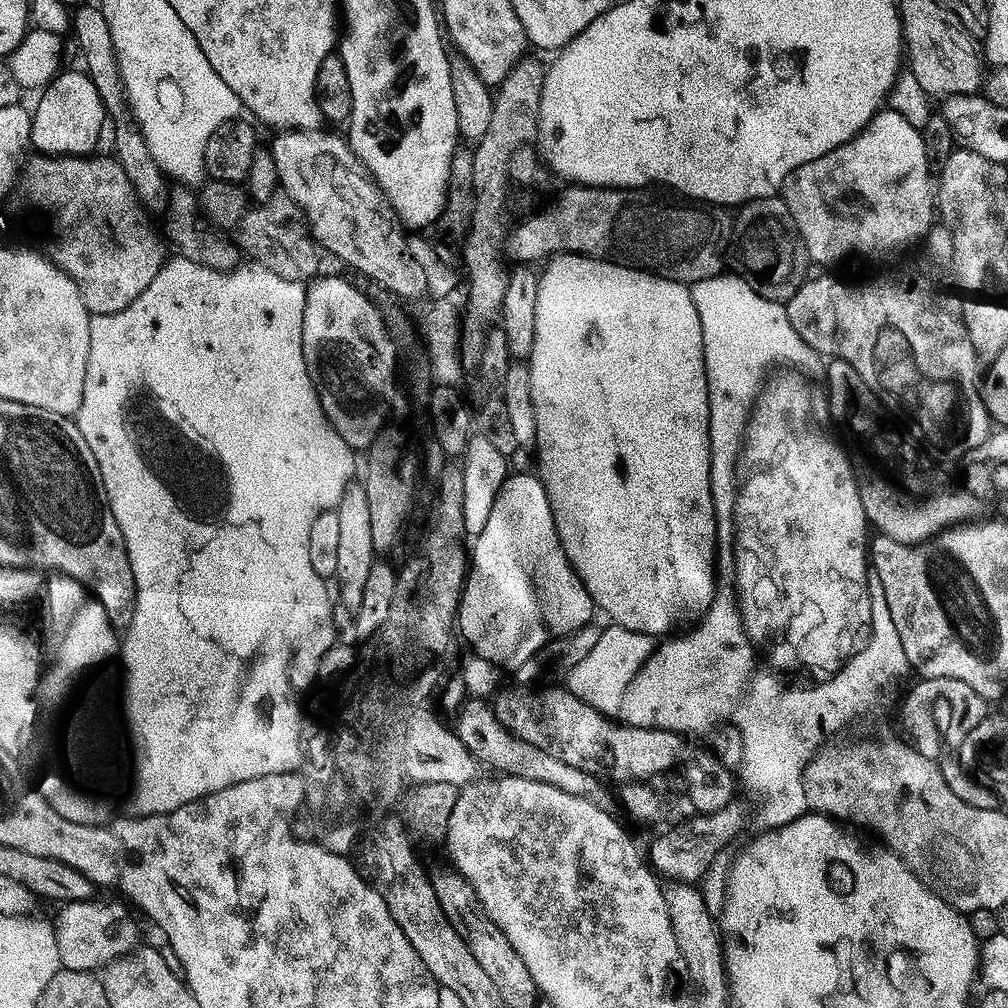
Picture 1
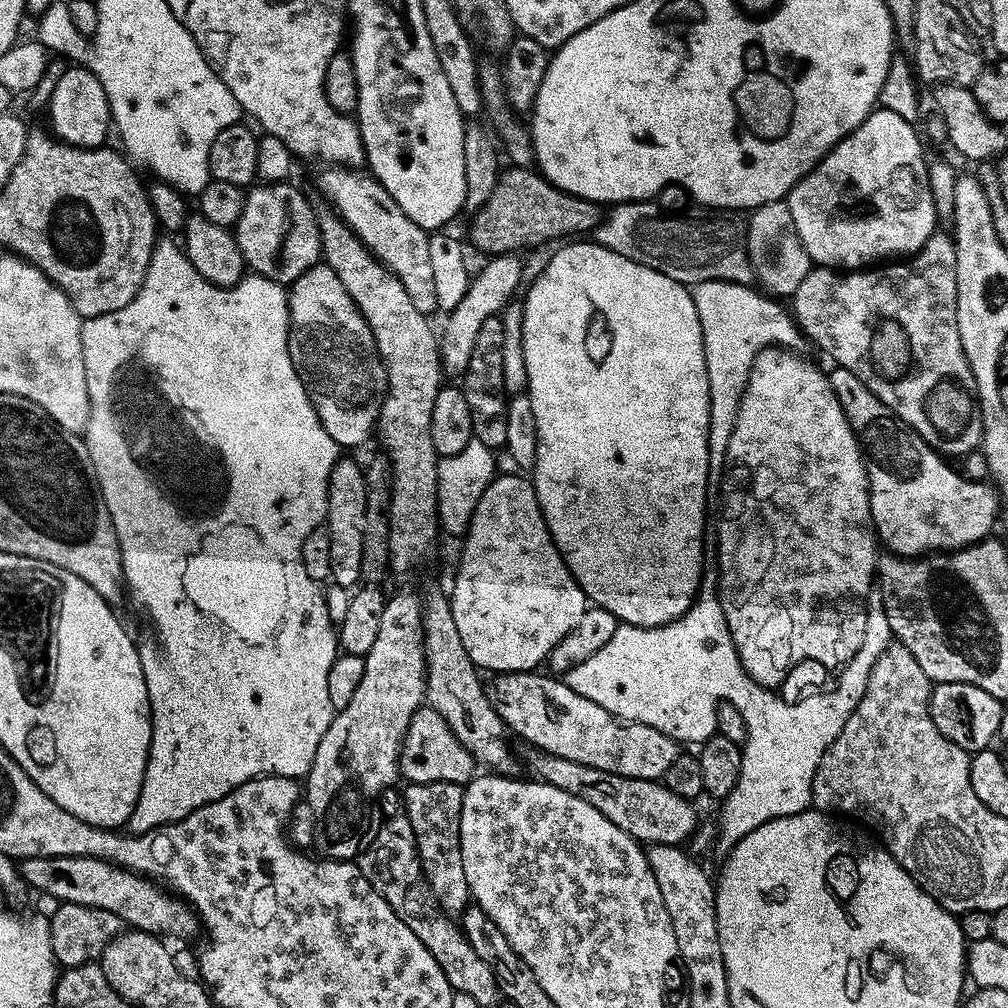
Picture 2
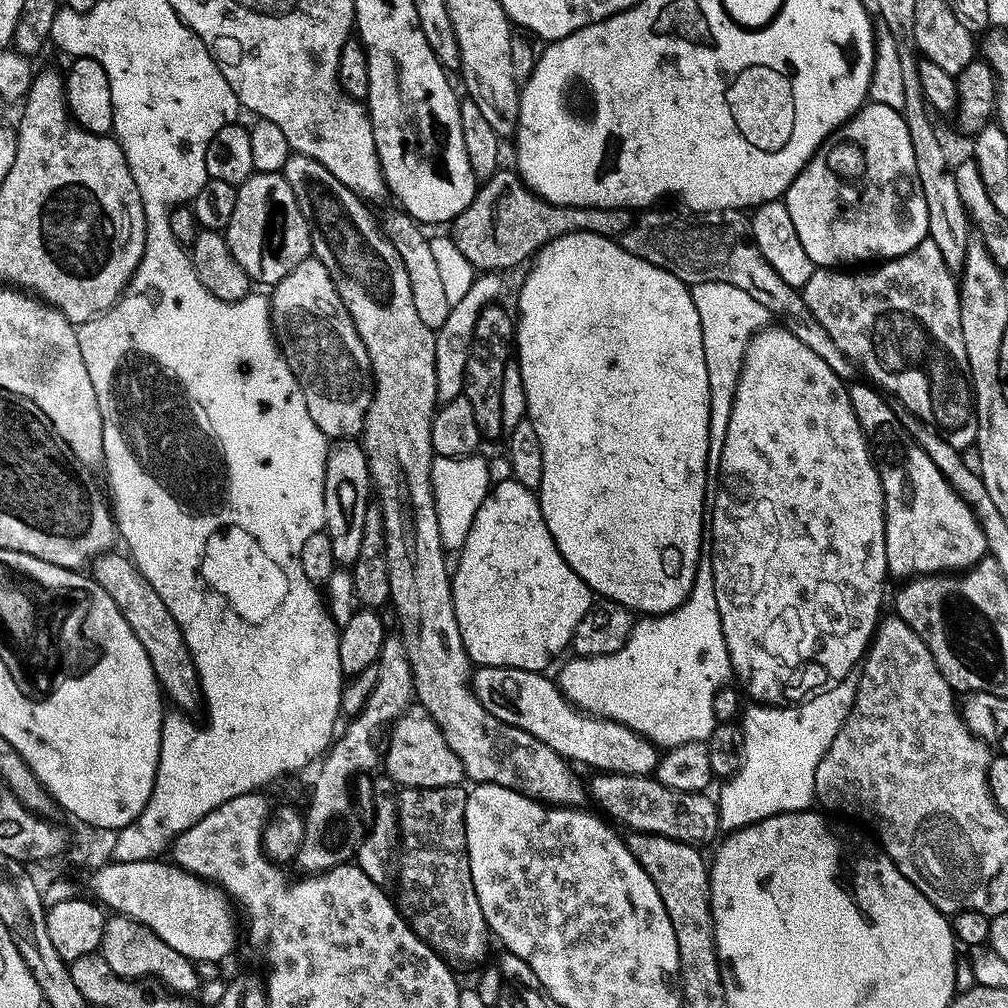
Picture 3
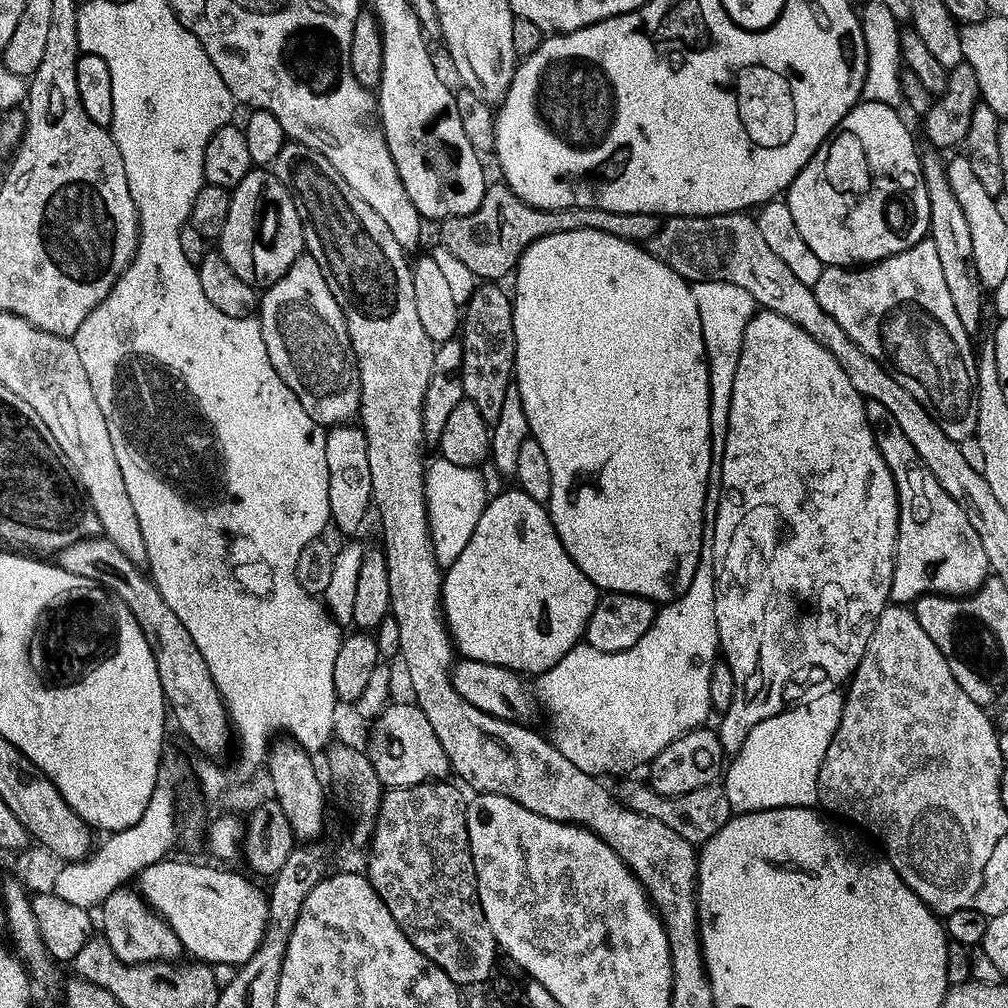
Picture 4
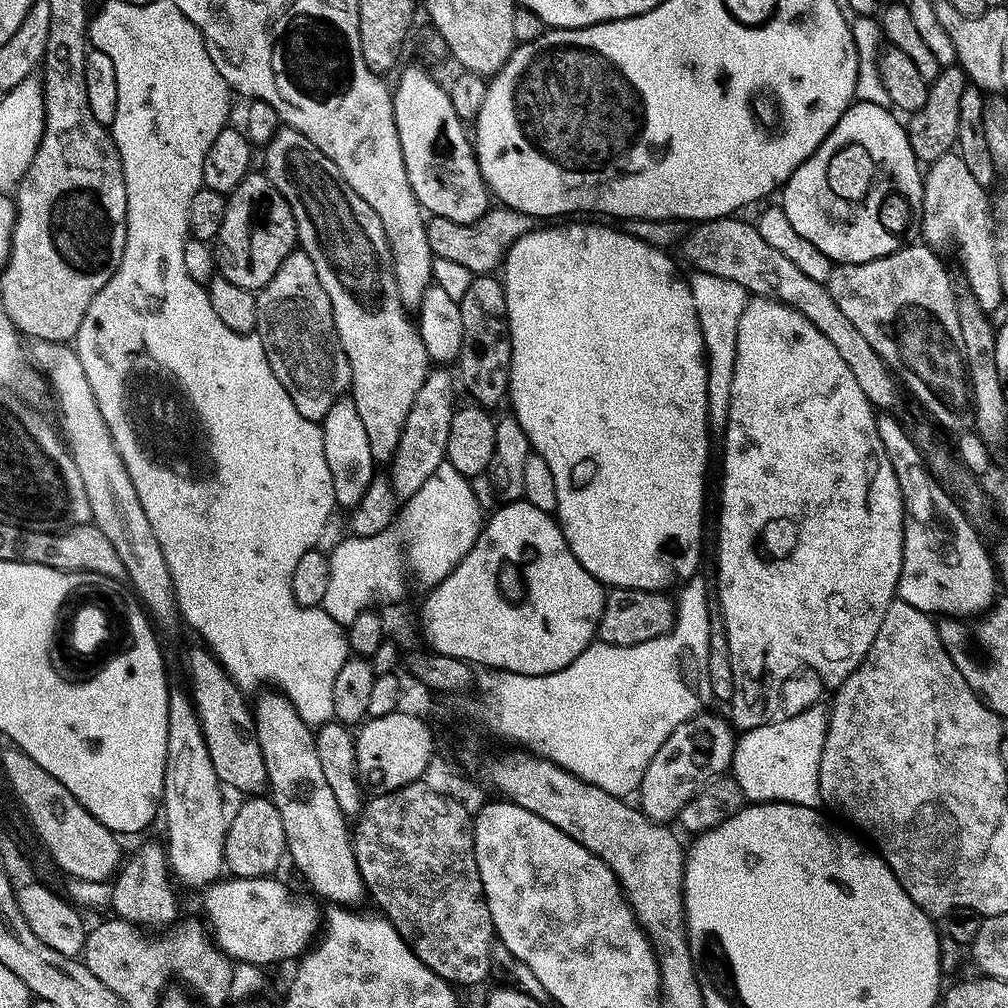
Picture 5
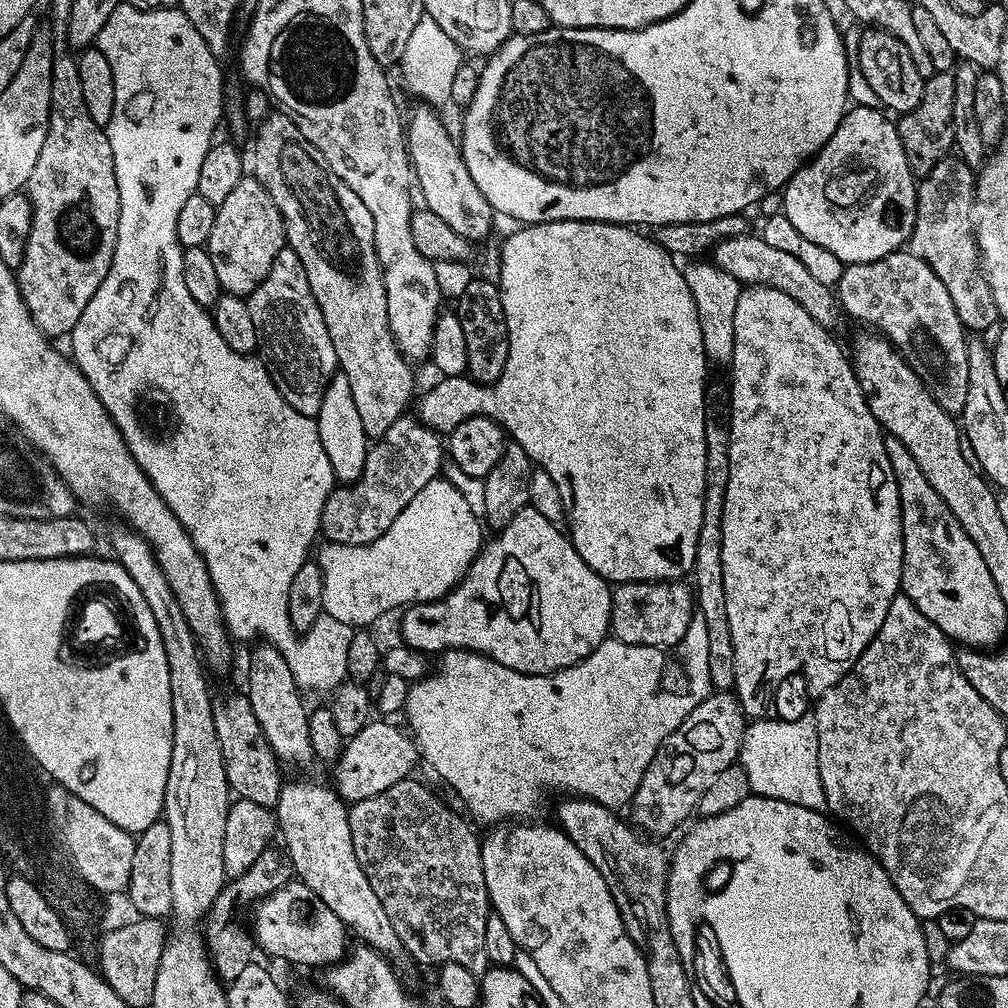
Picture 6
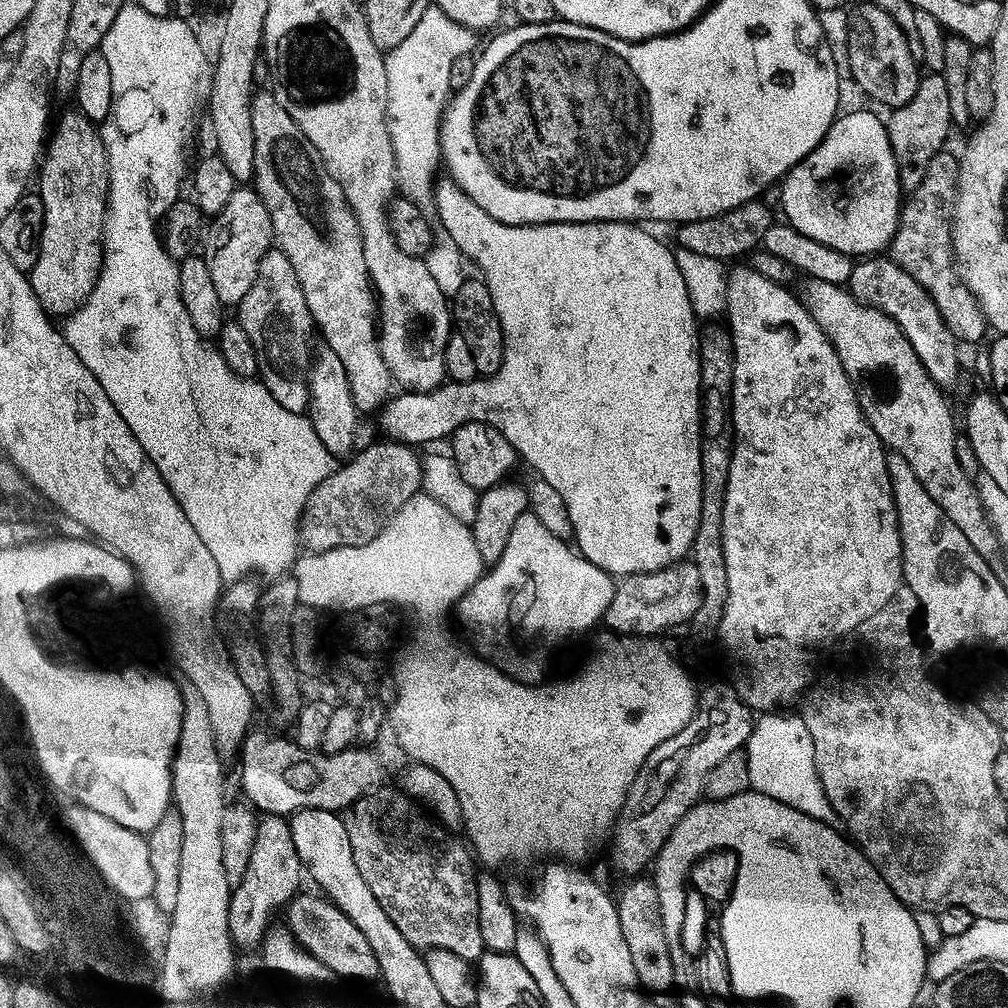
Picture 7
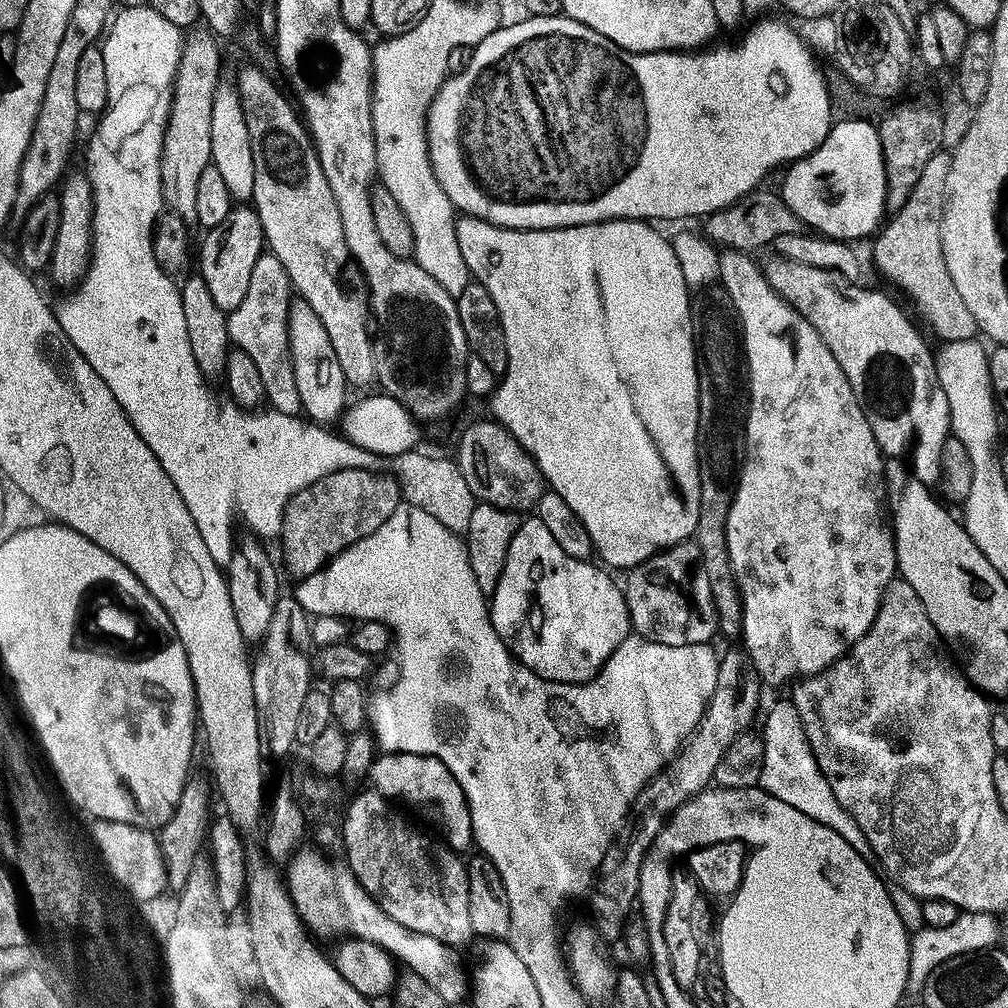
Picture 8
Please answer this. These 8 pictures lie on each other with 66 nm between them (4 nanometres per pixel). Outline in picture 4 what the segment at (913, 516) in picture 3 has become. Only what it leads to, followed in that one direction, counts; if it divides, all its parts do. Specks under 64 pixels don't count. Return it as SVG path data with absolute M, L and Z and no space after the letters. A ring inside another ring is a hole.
M868 400L864 409L878 450L896 483L896 496L900 500L900 521L896 539L891 599L897 604L908 606L920 596L933 594L953 597L971 596L990 576L986 550L982 550L982 542L978 539L978 534L974 534L974 526L970 526L966 514L962 514L962 506L958 506L958 502L954 502L954 498L950 498L950 494L946 494L946 490L938 486L934 474L930 474L928 467L918 458L910 438L902 434L902 426L894 422L894 414L890 414L886 406L882 406L882 402L877 400Z

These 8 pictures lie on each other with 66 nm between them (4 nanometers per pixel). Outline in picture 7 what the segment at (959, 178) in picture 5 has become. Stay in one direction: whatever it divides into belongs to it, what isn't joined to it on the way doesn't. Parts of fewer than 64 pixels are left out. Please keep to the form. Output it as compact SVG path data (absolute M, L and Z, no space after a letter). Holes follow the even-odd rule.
M951 151L939 152L934 158L930 158L930 170L926 170L926 178L914 191L903 201L900 210L900 225L896 228L896 233L890 245L890 258L906 274L914 277L919 284L934 298L946 326L956 335L957 341L965 345L976 344L983 338L984 332L989 331L988 320L982 314L982 306L974 298L974 294L961 280L956 263L956 257L952 251L952 226L954 223L954 205L958 199L958 173L960 170L959 159L950 154Z

